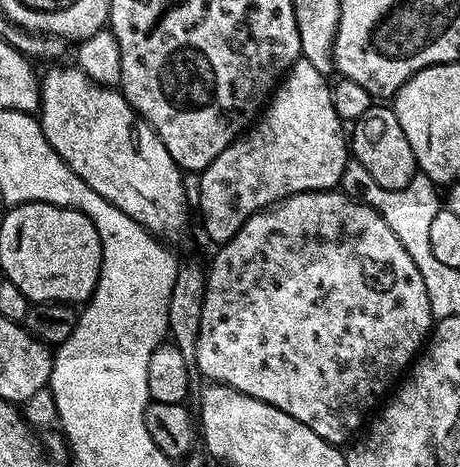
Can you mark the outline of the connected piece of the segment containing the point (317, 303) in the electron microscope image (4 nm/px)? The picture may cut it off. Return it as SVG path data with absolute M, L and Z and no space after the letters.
M340 191L296 193L283 197L277 204L251 215L247 223L239 227L236 235L218 249L221 250L214 255L213 266L207 269L202 322L199 323L198 343L195 347L195 359L202 378L209 383L227 384L243 391L243 395L271 403L271 407L279 407L279 411L287 411L287 415L311 427L311 431L315 431L315 435L319 435L319 439L327 444L344 446L344 441L361 424L366 424L365 416L372 411L373 404L377 400L380 402L394 388L398 378L412 366L435 324L431 303L427 299L427 287L423 283L423 275L419 275L419 267L415 267L403 243L399 243L395 231L387 227L385 220L373 208Z

